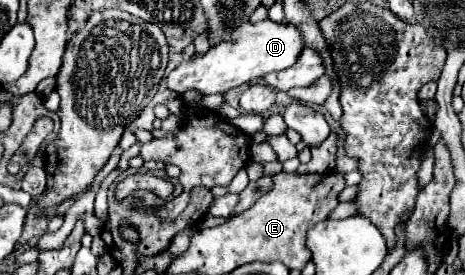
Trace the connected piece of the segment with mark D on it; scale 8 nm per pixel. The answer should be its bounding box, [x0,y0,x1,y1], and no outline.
[167,19,305,95]

